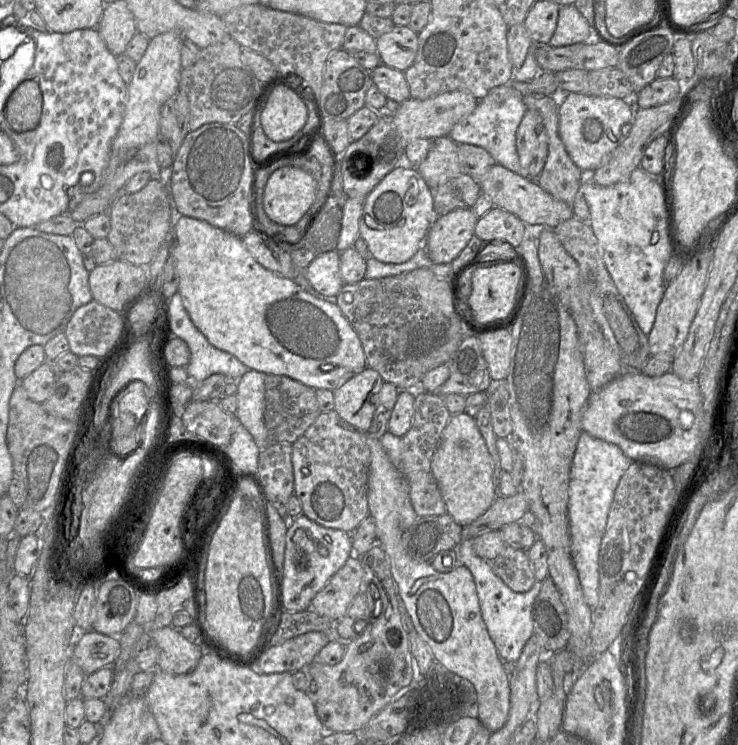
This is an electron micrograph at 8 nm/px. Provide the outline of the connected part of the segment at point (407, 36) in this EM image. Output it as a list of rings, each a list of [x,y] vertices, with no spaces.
[[[394,25],[376,39],[376,46],[376,52],[382,64],[404,72],[416,57],[418,33],[408,25]]]

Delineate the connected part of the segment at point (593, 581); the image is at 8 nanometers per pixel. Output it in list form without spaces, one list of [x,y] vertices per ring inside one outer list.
[[[582,432],[573,457],[568,488],[571,555],[585,601],[591,609],[595,608],[599,601],[599,553],[610,507],[618,484],[632,461],[617,445],[586,432]]]

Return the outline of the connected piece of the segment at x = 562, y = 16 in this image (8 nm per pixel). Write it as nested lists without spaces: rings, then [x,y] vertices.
[[[574,5],[559,7],[557,26],[548,45],[569,46],[592,40],[591,26]]]

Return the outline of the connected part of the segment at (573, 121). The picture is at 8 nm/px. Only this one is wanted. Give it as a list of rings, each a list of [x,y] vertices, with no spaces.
[[[561,93],[559,97],[559,135],[566,151],[581,171],[595,171],[601,167],[604,155],[612,155],[623,142],[621,127],[631,123],[636,112],[633,99],[611,96],[592,96],[580,93]]]

